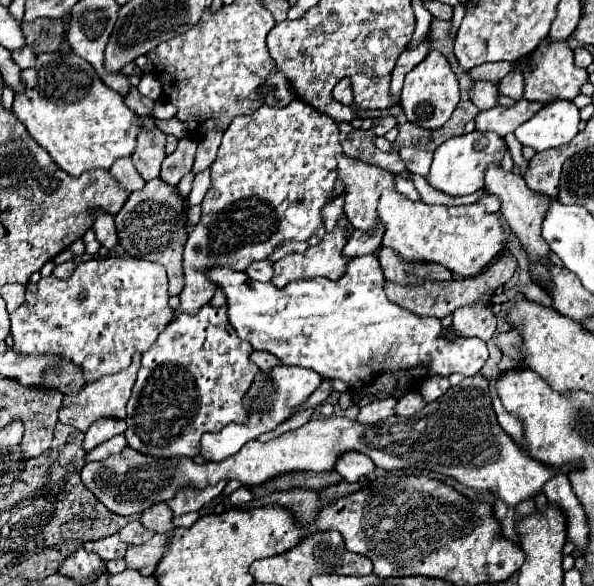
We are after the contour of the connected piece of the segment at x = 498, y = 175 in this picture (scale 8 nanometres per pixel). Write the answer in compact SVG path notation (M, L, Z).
M496 166L488 168L488 172L486 172L486 186L484 186L484 188L486 188L490 194L500 196L500 200L502 200L502 214L504 214L504 218L506 218L506 222L510 224L512 232L518 236L518 240L522 242L522 246L524 246L524 250L526 250L526 254L528 254L532 278L538 278L538 280L540 280L540 286L546 286L550 274L548 274L548 268L538 262L538 258L548 258L548 252L550 252L546 240L544 240L542 234L540 234L542 220L544 220L544 216L548 214L550 198L532 192L532 190L526 186L526 182L524 182L522 176L512 174L512 172L504 172L504 168L496 168Z

